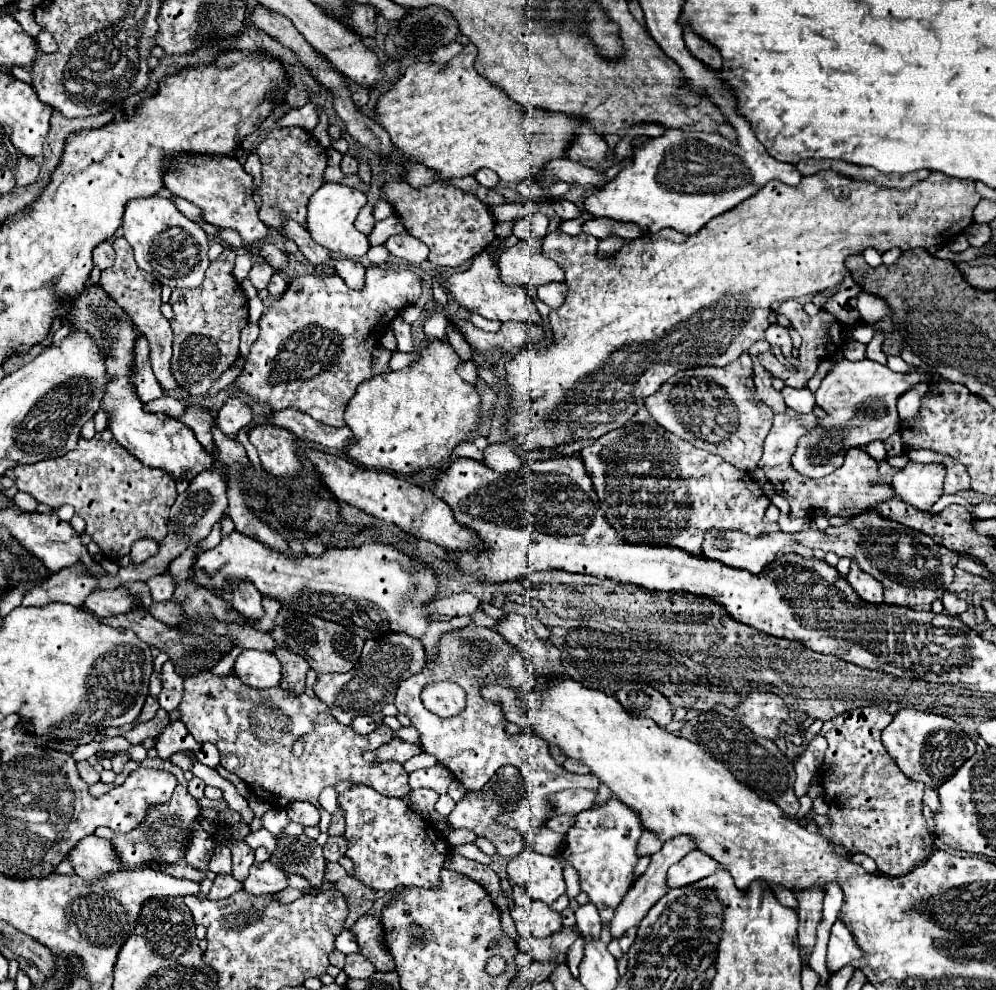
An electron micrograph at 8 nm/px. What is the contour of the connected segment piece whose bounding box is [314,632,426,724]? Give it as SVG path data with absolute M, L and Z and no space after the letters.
M390 634L386 638L366 640L364 650L356 666L346 674L318 674L314 686L316 696L330 708L330 714L340 724L350 724L360 714L380 714L386 704L394 702L394 690L398 684L424 668L426 656L422 642L408 634Z

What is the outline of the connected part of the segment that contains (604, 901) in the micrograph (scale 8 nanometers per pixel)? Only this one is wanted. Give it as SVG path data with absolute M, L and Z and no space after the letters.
M610 798L604 806L576 816L574 828L566 834L566 848L562 854L578 870L582 890L598 908L614 910L634 884L634 868L638 862L636 846L640 834L642 822L638 822L638 814L634 814L630 806L622 806L618 798Z

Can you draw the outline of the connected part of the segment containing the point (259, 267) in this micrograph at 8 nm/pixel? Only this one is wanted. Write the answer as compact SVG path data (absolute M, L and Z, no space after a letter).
M254 264L248 276L250 276L250 280L252 280L256 290L266 290L268 284L270 284L272 274L274 274L272 266L268 266L268 264Z

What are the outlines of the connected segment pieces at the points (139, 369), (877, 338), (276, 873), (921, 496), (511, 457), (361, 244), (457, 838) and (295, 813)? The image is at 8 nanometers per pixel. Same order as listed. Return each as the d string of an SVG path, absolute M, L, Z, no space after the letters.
M140 334L140 338L136 340L136 374L132 382L142 402L150 402L164 396L164 390L154 378L154 372L150 366L150 344L146 342L144 334Z
M878 330L878 332L874 334L874 338L872 338L872 342L870 342L868 348L866 348L866 358L868 358L868 360L876 360L876 362L880 362L880 364L886 364L886 354L884 354L884 350L882 350L882 342L884 342L884 334Z
M270 860L252 864L250 876L242 884L244 884L244 890L252 892L252 894L280 892L280 890L284 890L288 886L284 872L280 868L276 868Z
M908 462L894 474L890 486L902 502L928 512L942 496L944 474L946 470L942 464Z
M508 442L490 444L484 450L484 454L486 454L484 464L490 466L492 470L496 470L496 472L510 472L510 470L520 468L520 464L522 464L520 454Z
M324 182L318 188L318 192L312 194L312 198L308 202L308 232L312 234L312 238L320 246L326 246L336 254L342 254L342 256L348 256L352 260L358 260L370 248L366 236L354 228L354 220L356 220L360 208L364 204L366 204L366 194L364 192L360 192L356 188L350 188L346 184Z
M450 830L448 834L448 842L454 844L466 844L466 842L474 842L476 834L472 830Z
M294 802L286 808L286 812L288 812L288 818L292 822L300 822L304 826L314 826L320 820L320 814L318 814L316 806L308 804L308 802Z

